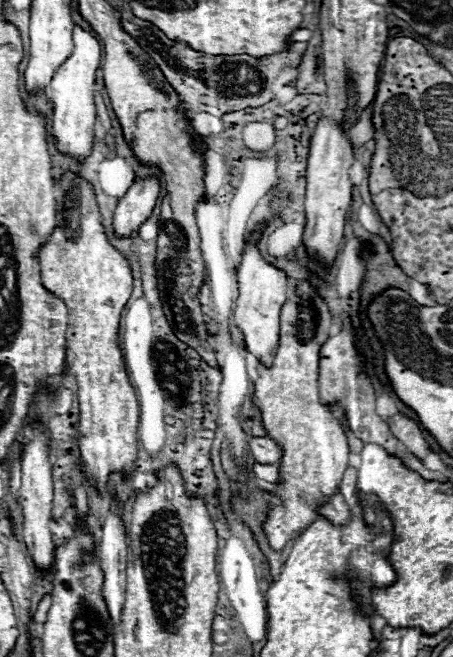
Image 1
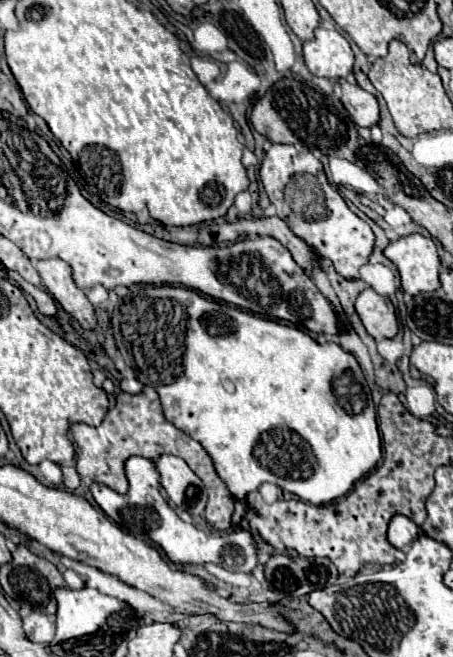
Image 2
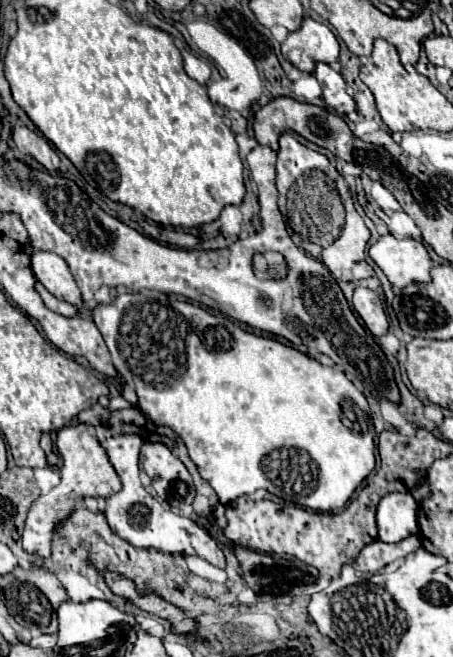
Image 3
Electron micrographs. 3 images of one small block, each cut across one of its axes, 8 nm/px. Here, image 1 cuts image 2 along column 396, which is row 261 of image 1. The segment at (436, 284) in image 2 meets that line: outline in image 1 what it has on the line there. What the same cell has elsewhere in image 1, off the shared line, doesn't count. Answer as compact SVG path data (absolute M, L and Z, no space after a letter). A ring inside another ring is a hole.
M268 222L256 226L256 230L250 234L250 238L242 250L242 260L238 266L238 300L236 300L236 310L234 310L234 322L244 332L248 352L252 352L256 358L260 358L266 366L270 366L274 360L274 354L278 350L280 308L286 302L288 278L286 278L284 270L266 262L260 254L258 240L262 238L266 224Z

